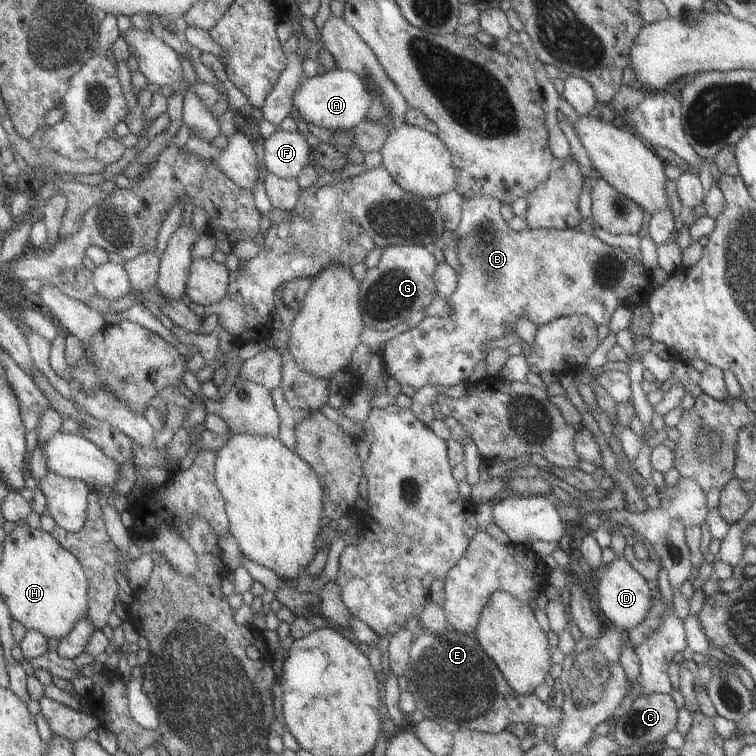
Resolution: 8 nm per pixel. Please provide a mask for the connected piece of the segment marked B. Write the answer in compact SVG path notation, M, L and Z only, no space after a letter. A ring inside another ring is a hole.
M464 196L461 219L454 232L458 237L460 271L455 289L443 298L452 314L446 317L426 316L415 328L409 328L382 345L380 361L383 370L401 385L408 384L419 389L426 384L453 386L465 382L474 372L474 366L485 362L488 352L486 343L514 332L515 324L521 317L528 318L538 327L566 315L584 315L597 326L606 325L618 306L630 308L632 305L646 304L655 289L651 271L646 270L641 262L630 260L622 248L610 246L578 228L515 231L502 217L502 205L491 196Z

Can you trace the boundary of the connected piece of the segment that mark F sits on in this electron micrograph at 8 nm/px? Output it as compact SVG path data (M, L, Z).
M276 128L274 134L264 139L264 154L262 154L267 172L283 179L295 179L306 164L312 160L312 147L307 143L305 136L299 131L285 131Z

